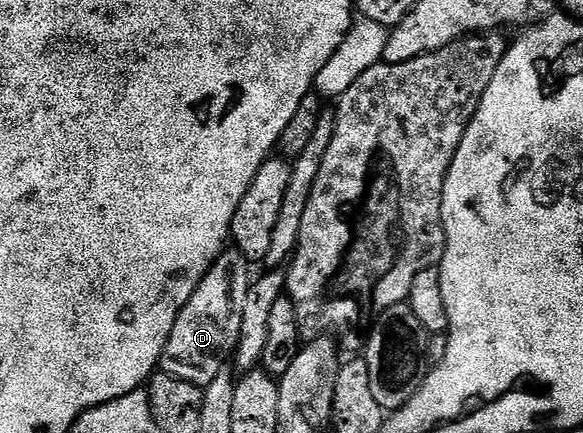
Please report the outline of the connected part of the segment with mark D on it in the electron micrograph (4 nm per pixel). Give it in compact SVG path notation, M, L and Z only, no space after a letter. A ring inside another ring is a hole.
M226 249L221 256L213 262L212 269L205 274L203 281L191 293L191 301L183 305L179 317L175 321L175 329L171 329L171 337L165 346L165 352L161 358L160 370L167 375L174 375L183 381L193 383L195 386L204 389L223 370L225 358L227 360L237 349L240 341L240 325L243 324L243 307L247 303L247 295L251 284L249 277L251 264L236 249Z

